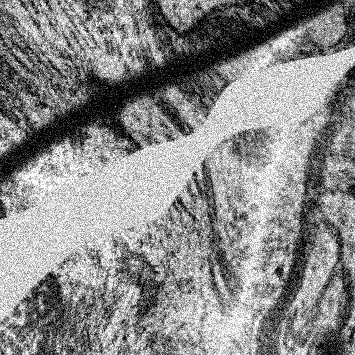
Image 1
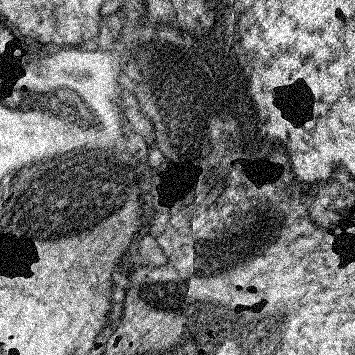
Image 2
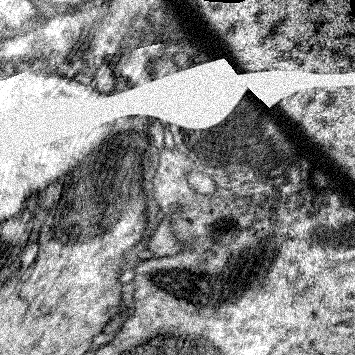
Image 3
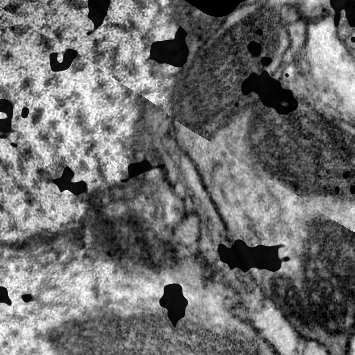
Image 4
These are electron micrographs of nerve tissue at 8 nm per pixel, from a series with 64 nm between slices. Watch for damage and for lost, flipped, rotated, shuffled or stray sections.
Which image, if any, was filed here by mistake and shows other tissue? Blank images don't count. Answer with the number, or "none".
1

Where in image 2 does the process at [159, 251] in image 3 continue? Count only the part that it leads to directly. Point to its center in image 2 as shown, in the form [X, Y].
[150, 250]

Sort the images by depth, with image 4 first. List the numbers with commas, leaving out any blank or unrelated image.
4, 2, 3

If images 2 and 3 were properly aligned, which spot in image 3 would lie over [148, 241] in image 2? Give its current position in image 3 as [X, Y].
[168, 234]

